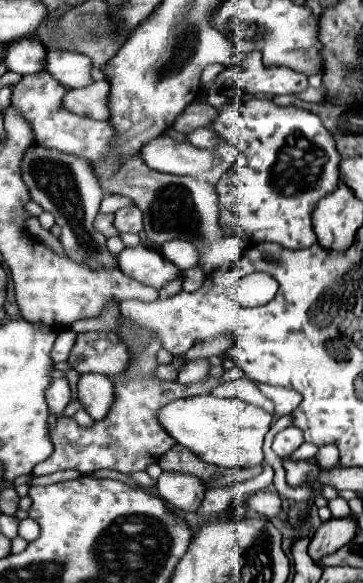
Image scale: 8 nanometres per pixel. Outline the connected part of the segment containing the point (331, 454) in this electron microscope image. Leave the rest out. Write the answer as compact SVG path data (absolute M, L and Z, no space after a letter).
M330 444L319 449L316 454L317 465L319 468L329 470L339 461L339 452L335 444Z

